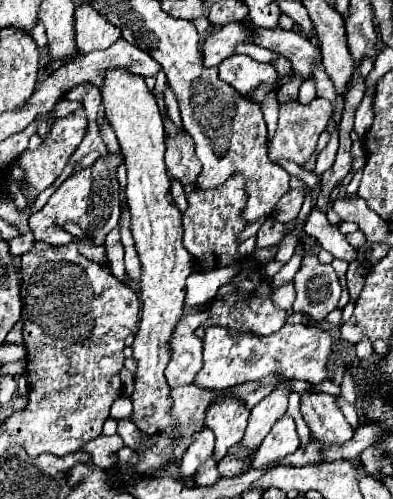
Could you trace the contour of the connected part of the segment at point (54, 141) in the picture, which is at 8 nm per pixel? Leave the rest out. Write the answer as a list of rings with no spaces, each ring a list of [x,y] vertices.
[[[77,109],[75,113],[59,119],[53,129],[49,131],[49,135],[43,139],[43,143],[35,149],[35,151],[23,151],[19,157],[21,167],[25,167],[25,181],[29,183],[29,201],[35,201],[35,197],[47,189],[57,177],[59,173],[65,169],[65,163],[69,159],[69,155],[77,149],[77,145],[81,143],[83,135],[87,131],[87,117],[83,109]]]

